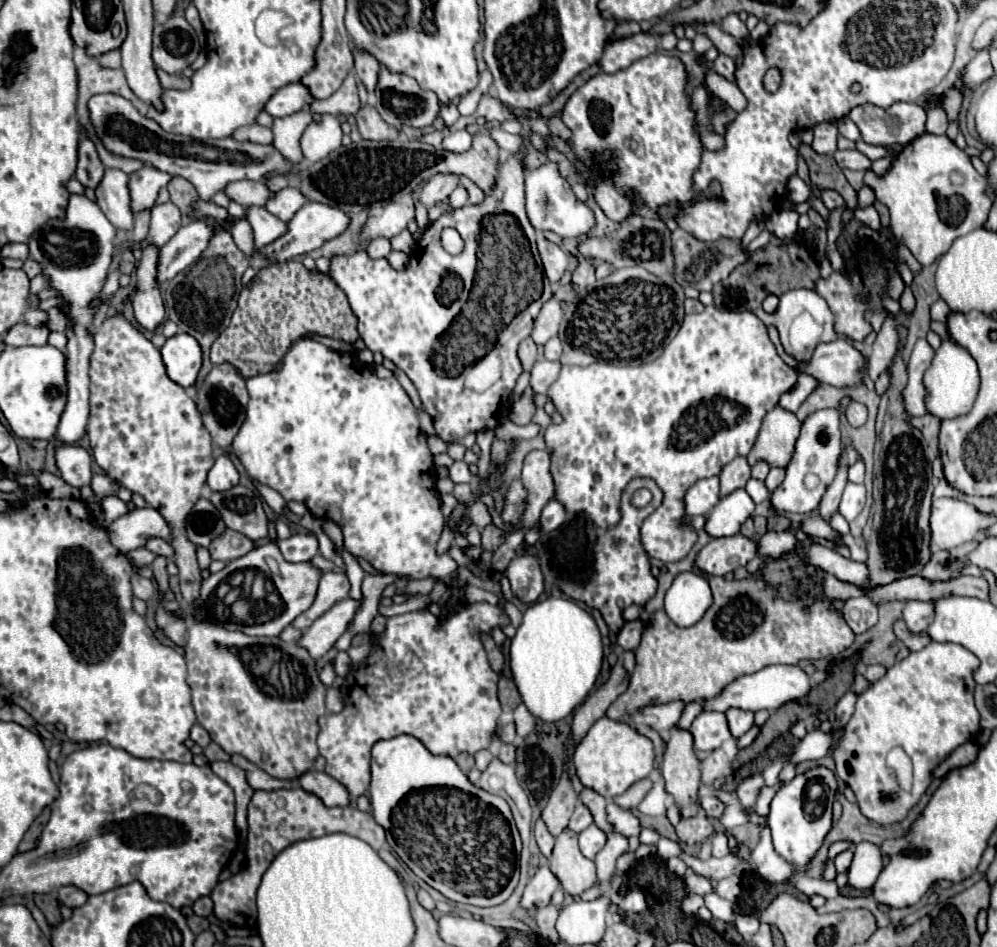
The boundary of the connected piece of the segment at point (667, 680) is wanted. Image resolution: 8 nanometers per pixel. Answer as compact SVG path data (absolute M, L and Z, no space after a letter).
M752 575L744 579L712 577L708 583L714 601L692 627L676 627L664 609L640 617L644 631L640 645L634 649L636 669L628 691L610 705L610 719L622 719L650 703L710 699L740 675L756 673L766 665L798 665L802 659L838 655L854 641L852 629L832 607L832 601L822 595L808 597L800 589L794 599L784 601L772 585Z

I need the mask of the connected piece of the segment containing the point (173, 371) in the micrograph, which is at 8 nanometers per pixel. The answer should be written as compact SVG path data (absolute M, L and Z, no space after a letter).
M178 333L164 343L160 353L162 353L162 361L166 365L168 377L174 383L178 383L186 389L196 383L198 371L202 367L202 351L194 337L186 335L186 333Z

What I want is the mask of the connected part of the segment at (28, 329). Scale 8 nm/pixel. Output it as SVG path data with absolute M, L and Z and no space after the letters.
M20 323L12 327L12 331L6 333L4 343L6 347L20 347L20 345L44 345L48 339L48 327L46 325L32 327L26 323Z

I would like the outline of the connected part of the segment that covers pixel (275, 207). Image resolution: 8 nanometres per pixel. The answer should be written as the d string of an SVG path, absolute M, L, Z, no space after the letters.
M284 187L284 191L272 193L272 199L268 199L266 209L276 215L282 221L292 219L292 215L306 203L308 199L304 199L304 195L300 195L300 191L296 191L296 187Z

